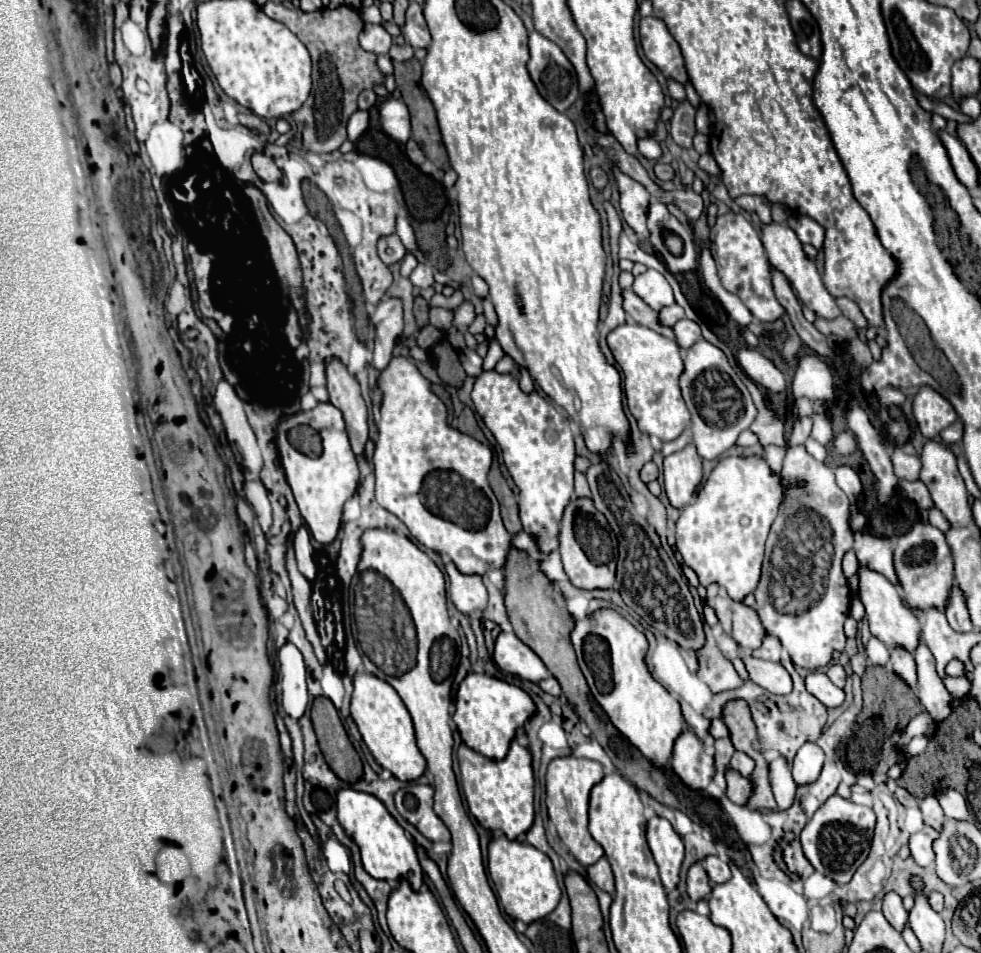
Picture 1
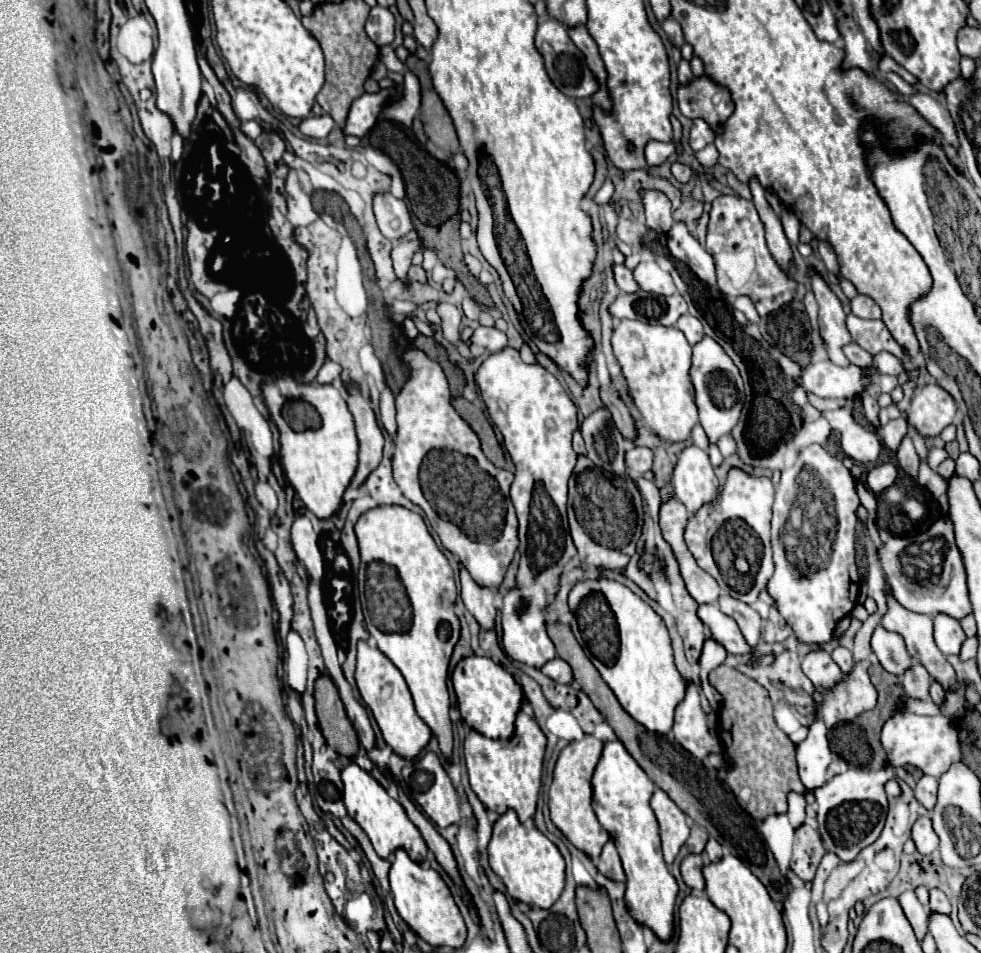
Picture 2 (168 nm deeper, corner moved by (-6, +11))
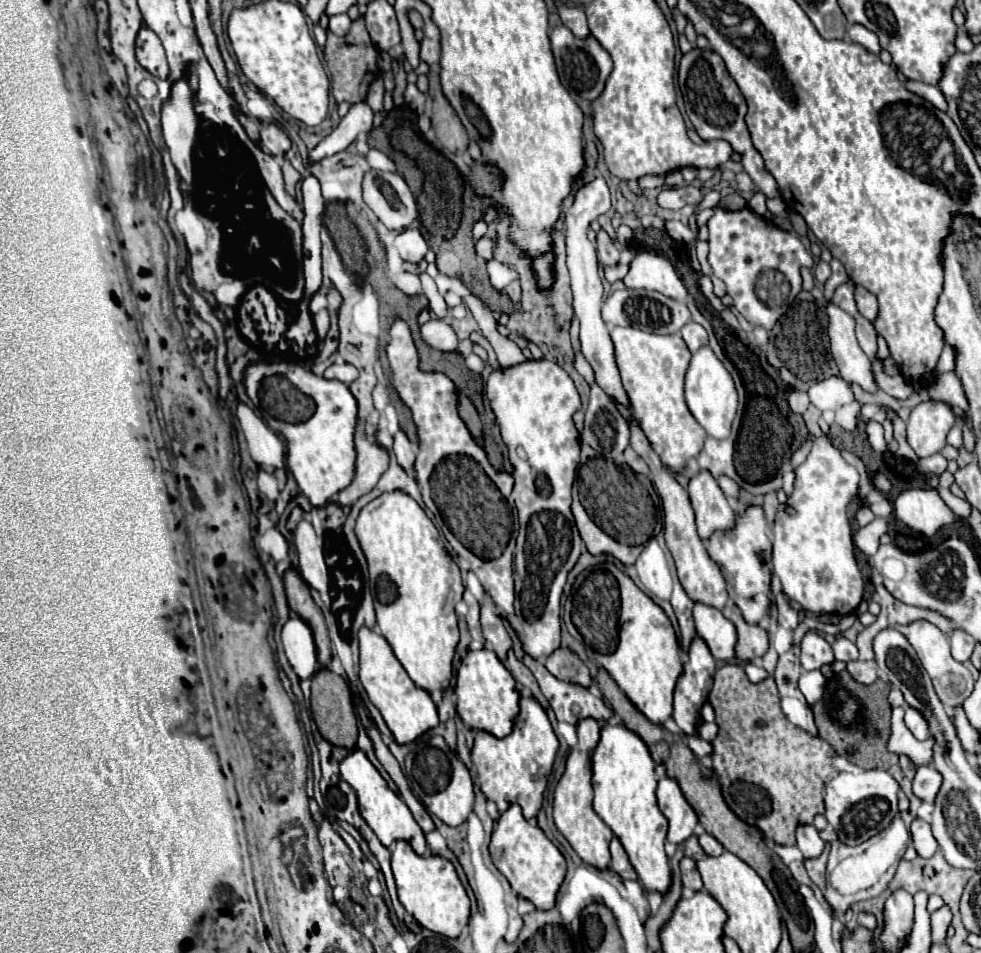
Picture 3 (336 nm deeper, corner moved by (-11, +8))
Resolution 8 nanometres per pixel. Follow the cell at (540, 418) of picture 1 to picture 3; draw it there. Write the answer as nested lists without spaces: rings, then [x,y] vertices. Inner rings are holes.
[[[527,360],[493,370],[487,378],[485,392],[515,468],[513,498],[521,524],[515,550],[515,616],[521,624],[519,640],[525,654],[543,660],[561,646],[561,594],[567,574],[583,550],[571,514],[571,488],[579,464],[579,434],[573,424],[573,414],[581,410],[581,400],[569,374],[549,360]]]

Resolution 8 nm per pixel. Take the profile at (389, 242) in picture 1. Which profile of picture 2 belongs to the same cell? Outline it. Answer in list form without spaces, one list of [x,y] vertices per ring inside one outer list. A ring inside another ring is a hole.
[[[390,191],[374,195],[374,215],[382,235],[390,241],[398,241],[412,229],[410,211],[404,199],[394,197]]]

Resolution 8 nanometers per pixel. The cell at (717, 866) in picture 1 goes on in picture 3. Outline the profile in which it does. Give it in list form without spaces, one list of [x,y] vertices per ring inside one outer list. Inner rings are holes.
[[[697,830],[697,834],[699,834],[699,844],[701,844],[701,848],[705,850],[705,854],[709,854],[709,856],[721,856],[723,854],[723,846],[711,836],[711,834],[707,834],[705,830]]]

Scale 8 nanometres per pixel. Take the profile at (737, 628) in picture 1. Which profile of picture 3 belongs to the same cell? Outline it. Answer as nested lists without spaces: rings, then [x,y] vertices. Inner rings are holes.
[[[727,602],[723,614],[737,628],[737,656],[745,662],[761,658],[769,646],[767,632],[759,624],[747,624],[741,616],[741,610],[733,602]]]

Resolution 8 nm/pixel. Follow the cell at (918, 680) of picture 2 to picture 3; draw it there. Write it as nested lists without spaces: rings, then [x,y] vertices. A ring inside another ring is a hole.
[[[905,704],[903,708],[905,708],[905,724],[913,732],[913,736],[917,736],[917,740],[929,738],[929,722],[923,716],[923,712],[909,706],[909,704]]]

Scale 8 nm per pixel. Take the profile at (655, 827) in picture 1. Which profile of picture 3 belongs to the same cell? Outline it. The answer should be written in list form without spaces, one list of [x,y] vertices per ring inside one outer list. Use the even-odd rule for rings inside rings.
[[[661,778],[657,786],[657,800],[661,814],[669,820],[669,832],[667,840],[671,844],[683,844],[691,834],[695,834],[697,828],[697,814],[689,806],[689,802],[683,798],[681,788],[675,780]]]

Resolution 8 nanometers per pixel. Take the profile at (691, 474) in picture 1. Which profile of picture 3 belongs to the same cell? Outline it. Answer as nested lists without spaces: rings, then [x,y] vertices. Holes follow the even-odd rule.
[[[701,470],[689,480],[687,492],[695,510],[697,534],[701,538],[709,538],[715,530],[729,530],[733,526],[735,512],[709,470]]]

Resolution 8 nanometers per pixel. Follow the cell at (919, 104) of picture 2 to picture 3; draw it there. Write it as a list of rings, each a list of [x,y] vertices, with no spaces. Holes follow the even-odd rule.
[[[907,80],[905,82],[905,88],[917,96],[921,96],[923,100],[927,100],[929,104],[933,104],[937,110],[941,112],[947,112],[947,102],[945,102],[945,96],[943,92],[937,88],[937,86],[929,86],[929,84],[921,84],[921,82],[915,82],[915,80]]]

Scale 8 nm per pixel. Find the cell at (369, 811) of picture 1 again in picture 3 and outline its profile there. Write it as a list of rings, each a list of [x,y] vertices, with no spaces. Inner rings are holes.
[[[353,750],[353,754],[349,754],[341,762],[341,778],[347,784],[351,784],[351,788],[357,792],[359,812],[361,812],[361,816],[365,818],[365,822],[369,824],[369,828],[375,832],[375,836],[379,838],[379,842],[383,846],[391,846],[391,842],[405,840],[405,842],[409,842],[413,846],[413,850],[419,856],[425,854],[427,842],[425,842],[423,830],[413,820],[413,816],[411,816],[409,808],[405,806],[405,802],[387,786],[387,782],[381,778],[377,768],[367,760],[367,756],[361,750]]]

